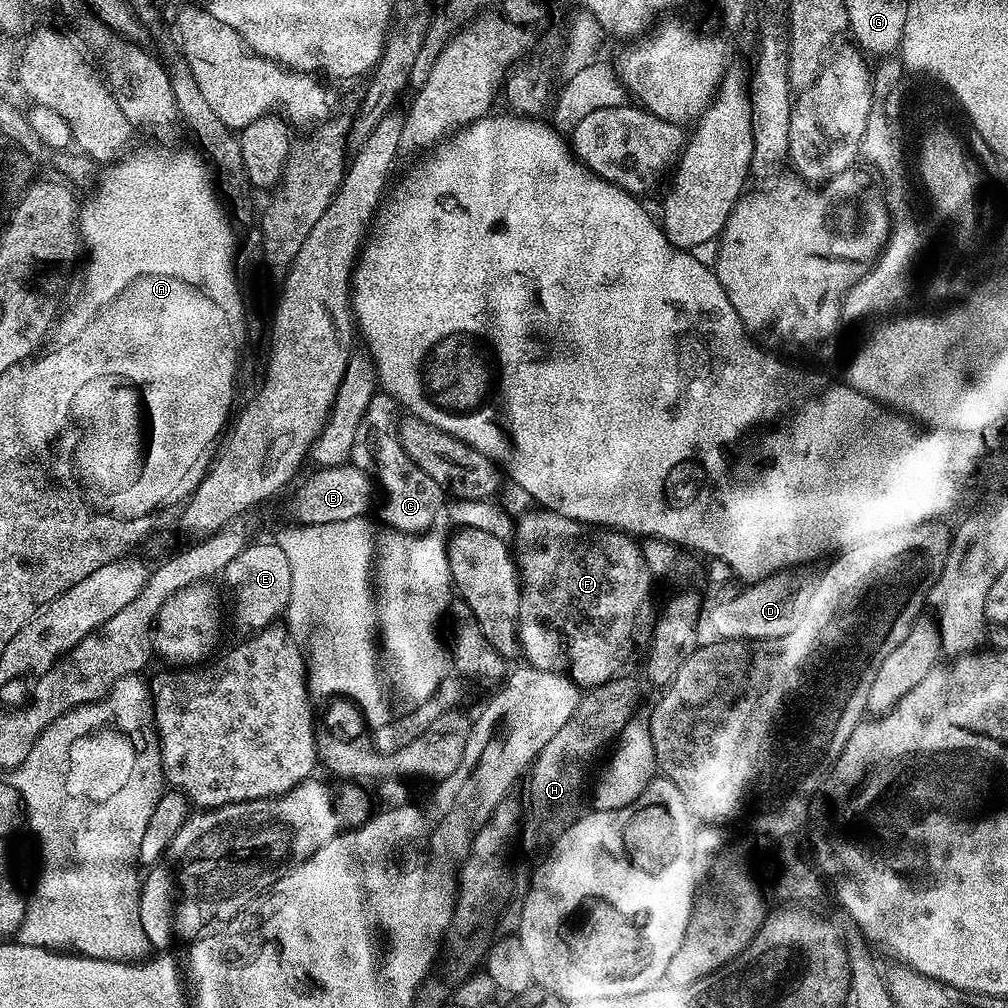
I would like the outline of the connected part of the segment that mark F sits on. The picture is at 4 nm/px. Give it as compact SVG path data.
M535 510L528 512L521 520L514 524L514 567L518 573L518 587L520 589L520 622L518 635L520 638L520 650L527 667L542 672L558 672L567 674L581 689L591 690L601 688L606 682L616 679L625 671L624 663L628 655L634 652L632 635L634 634L634 614L649 599L648 587L654 584L654 579L641 552L641 545L633 537L611 530L601 530L595 526L580 524L576 520L566 518L562 514L554 514L547 510Z

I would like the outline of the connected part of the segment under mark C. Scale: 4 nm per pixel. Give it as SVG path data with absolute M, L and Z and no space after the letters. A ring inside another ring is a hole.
M379 391L372 396L370 406L364 412L364 420L359 424L356 434L354 434L354 444L351 446L349 463L356 469L372 477L377 487L384 491L384 501L379 501L378 512L380 508L379 519L395 532L424 533L435 520L436 512L439 511L446 500L444 489L438 486L425 471L418 470L416 464L408 462L407 456L401 448L398 437L397 418L398 405L391 395L385 391Z

